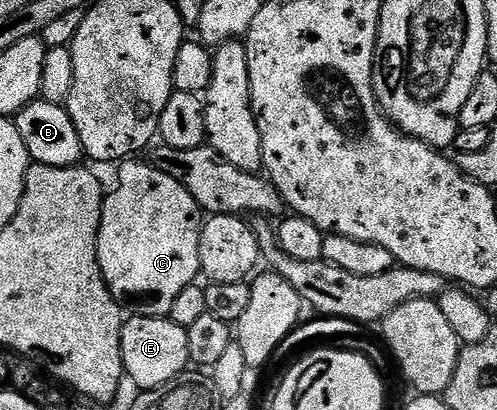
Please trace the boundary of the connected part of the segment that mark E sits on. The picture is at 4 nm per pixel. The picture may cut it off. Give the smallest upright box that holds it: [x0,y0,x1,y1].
[120,315,189,390]

